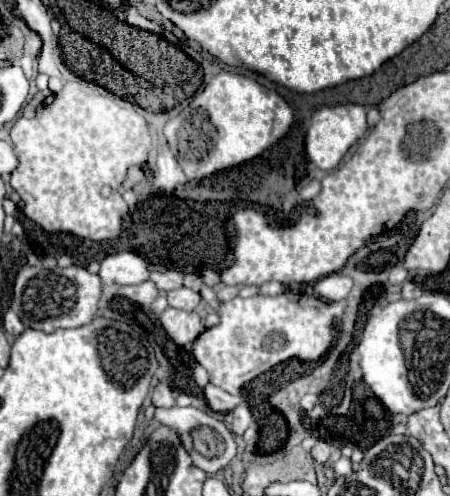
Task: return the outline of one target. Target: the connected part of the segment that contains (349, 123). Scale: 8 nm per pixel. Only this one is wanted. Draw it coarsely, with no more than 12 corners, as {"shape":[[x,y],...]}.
{"shape":[[360,104],[324,106],[312,114],[306,154],[334,170],[366,134]]}

